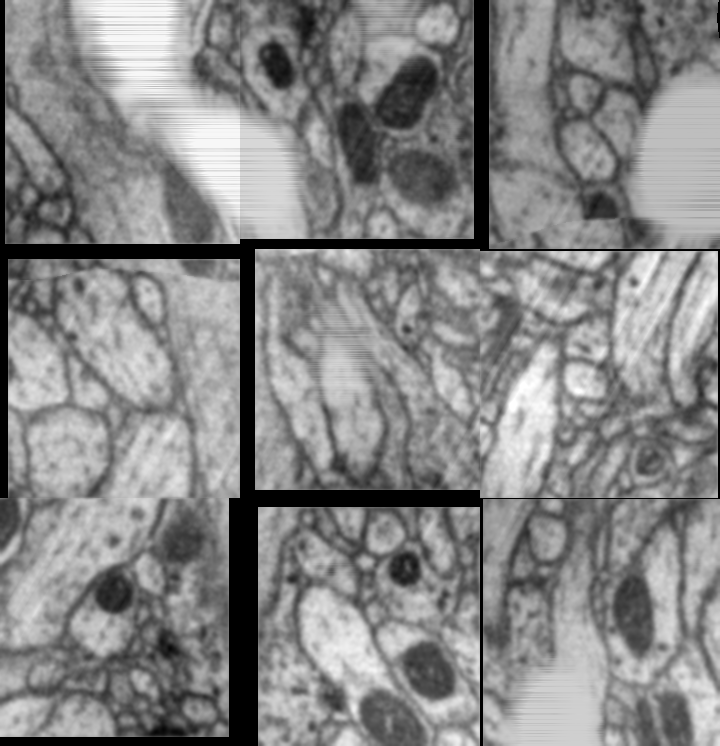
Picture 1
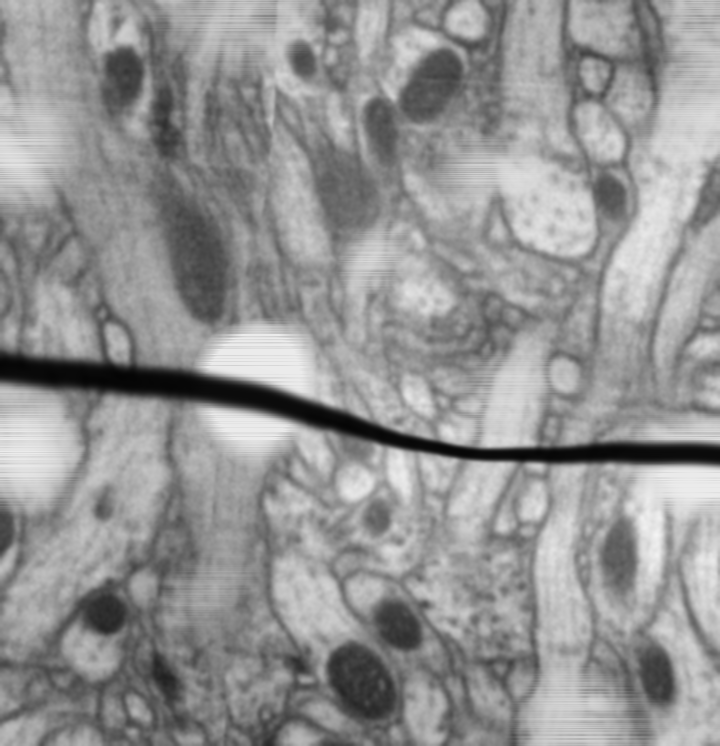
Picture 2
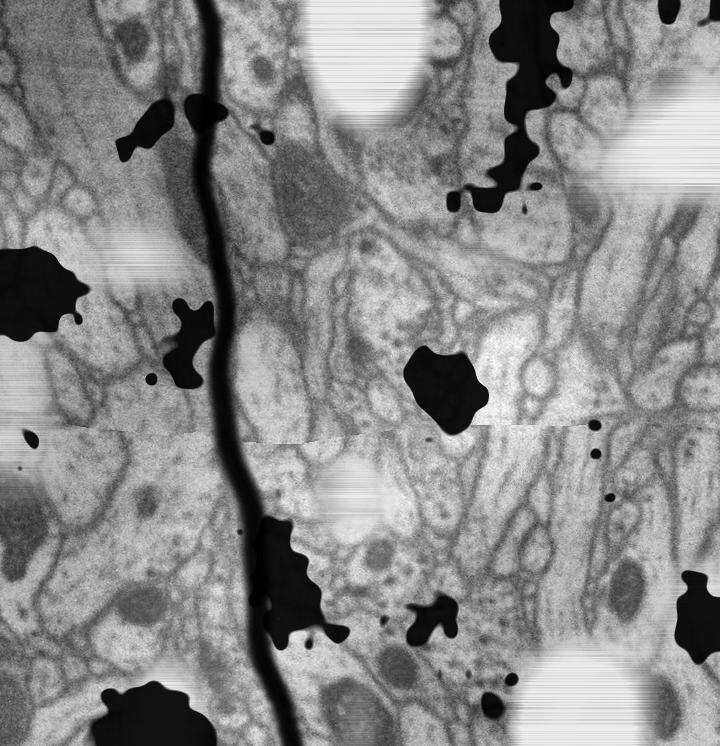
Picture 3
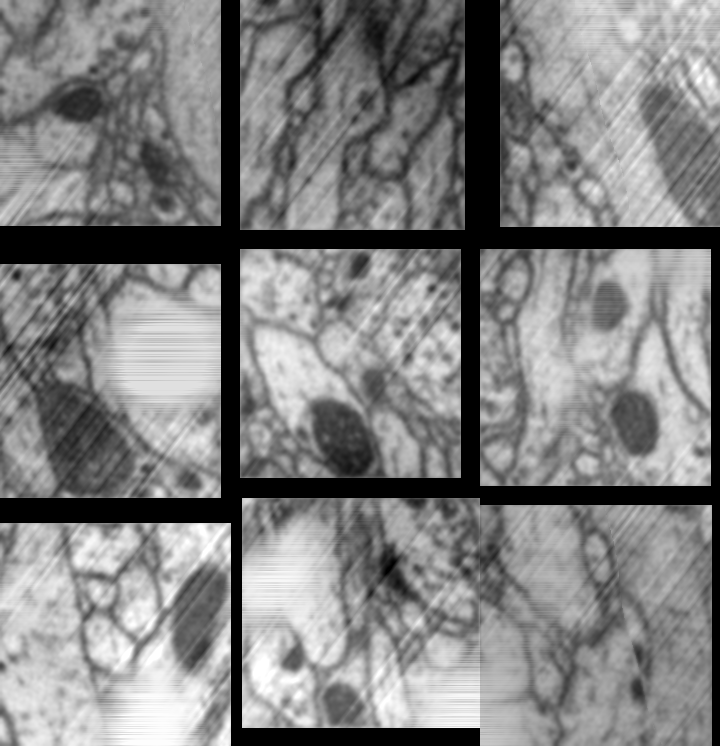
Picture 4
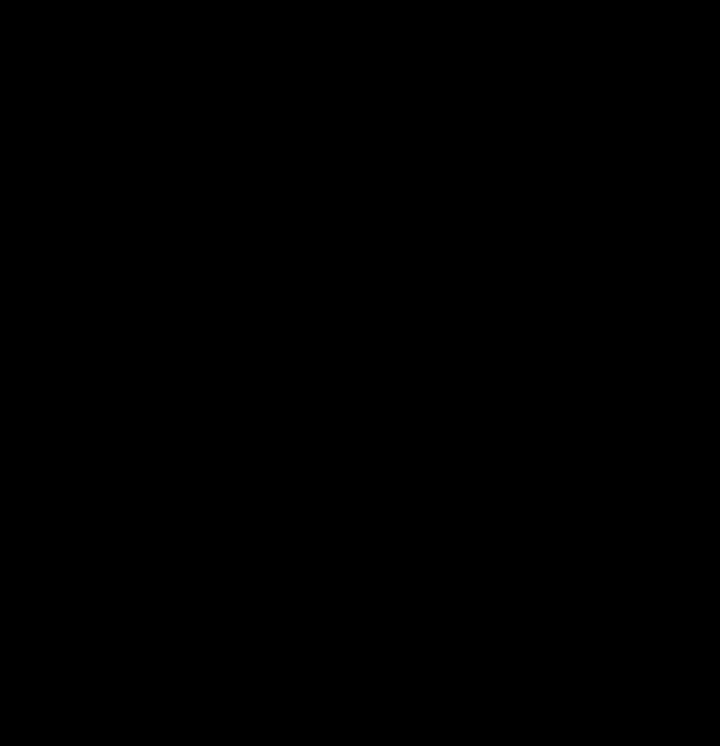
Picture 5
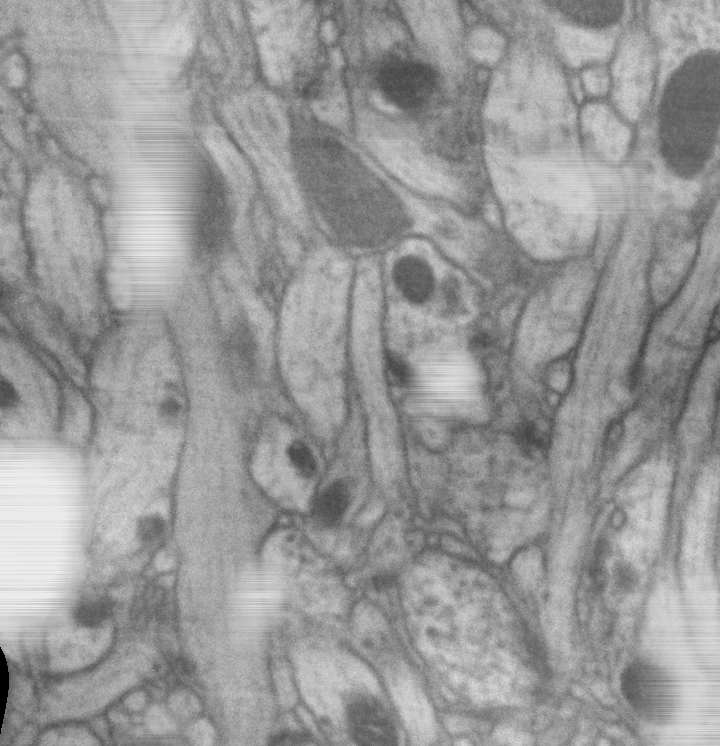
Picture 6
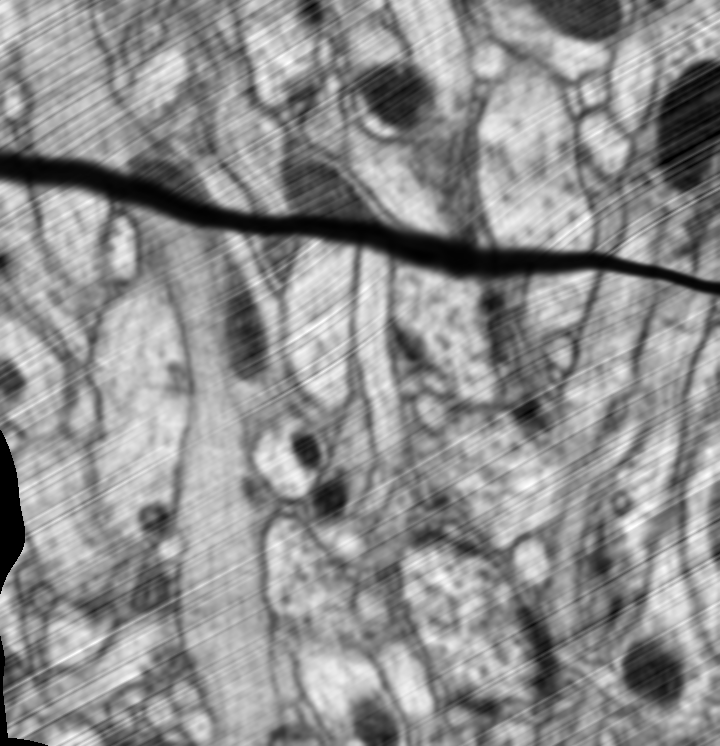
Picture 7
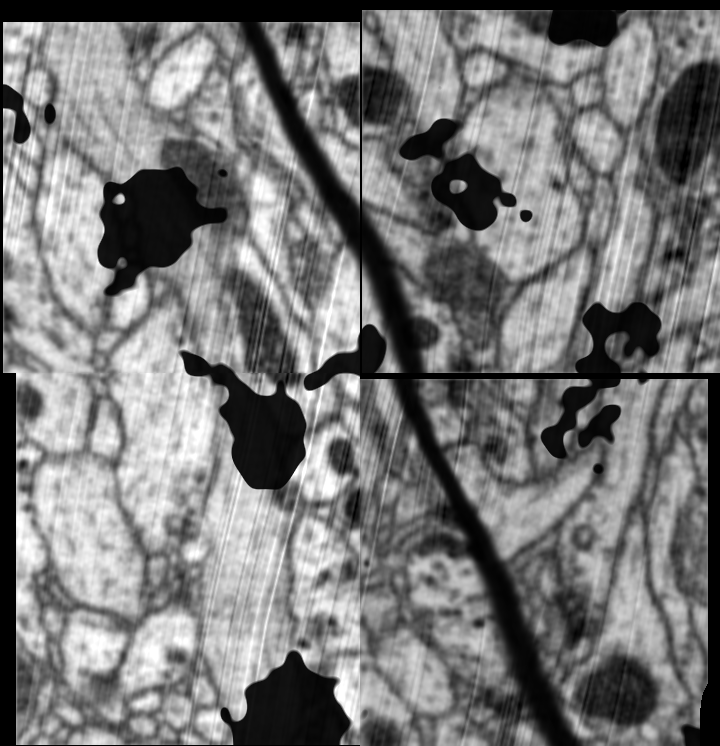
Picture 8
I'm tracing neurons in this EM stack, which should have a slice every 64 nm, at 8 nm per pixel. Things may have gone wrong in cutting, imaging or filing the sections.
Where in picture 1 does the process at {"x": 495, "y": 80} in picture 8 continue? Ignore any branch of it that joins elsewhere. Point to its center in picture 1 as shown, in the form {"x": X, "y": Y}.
{"x": 439, "y": 24}

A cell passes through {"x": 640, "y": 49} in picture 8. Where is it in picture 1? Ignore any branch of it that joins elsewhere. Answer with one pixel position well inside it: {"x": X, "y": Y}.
{"x": 621, "y": 118}

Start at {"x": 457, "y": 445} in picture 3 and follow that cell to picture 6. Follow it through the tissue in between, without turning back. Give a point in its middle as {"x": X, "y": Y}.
{"x": 439, "y": 434}

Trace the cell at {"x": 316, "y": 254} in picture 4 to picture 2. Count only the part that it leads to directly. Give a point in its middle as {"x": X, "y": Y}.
{"x": 300, "y": 470}

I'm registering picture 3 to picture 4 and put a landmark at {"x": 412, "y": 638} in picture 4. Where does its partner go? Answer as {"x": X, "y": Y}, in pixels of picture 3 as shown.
{"x": 381, "y": 424}

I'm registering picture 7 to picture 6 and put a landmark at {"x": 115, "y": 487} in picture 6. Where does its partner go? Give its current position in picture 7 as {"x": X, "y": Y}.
{"x": 117, "y": 475}

